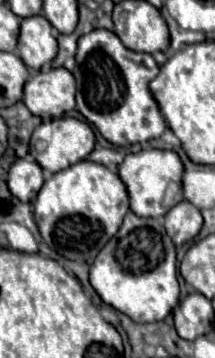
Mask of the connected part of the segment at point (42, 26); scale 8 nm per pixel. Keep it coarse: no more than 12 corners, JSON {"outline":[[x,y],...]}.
{"outline":[[44,16],[24,18],[16,54],[32,70],[56,58]]}

